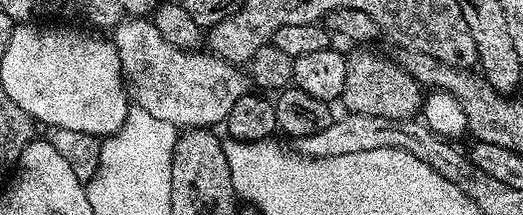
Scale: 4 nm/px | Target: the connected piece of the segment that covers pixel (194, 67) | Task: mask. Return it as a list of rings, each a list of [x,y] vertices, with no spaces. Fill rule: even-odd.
[[[129,17],[116,24],[114,28],[114,42],[116,52],[120,58],[120,72],[124,75],[127,90],[130,92],[130,99],[133,104],[146,113],[151,113],[153,117],[158,117],[158,121],[170,121],[177,129],[187,129],[190,127],[211,128],[212,123],[223,124],[228,118],[230,109],[234,109],[234,101],[245,94],[245,76],[239,75],[237,68],[224,59],[217,59],[211,53],[189,53],[170,45],[162,33],[148,17]]]

